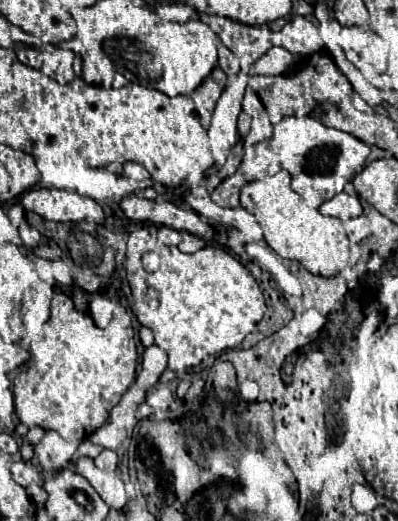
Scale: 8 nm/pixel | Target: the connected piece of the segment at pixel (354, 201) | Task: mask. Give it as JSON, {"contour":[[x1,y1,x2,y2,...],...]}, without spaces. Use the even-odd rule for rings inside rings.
{"contour":[[340,193,334,199,326,201,320,209,320,213,328,215,328,217,336,217,342,223,346,223,352,217,362,215,362,203,356,195,348,195,348,193]]}

